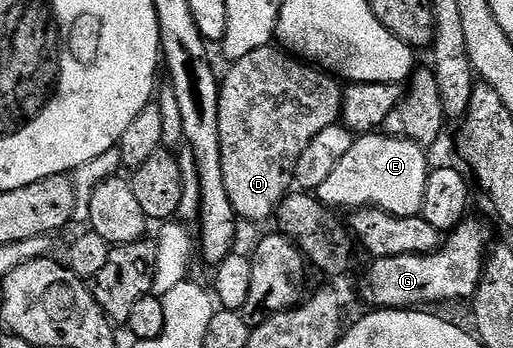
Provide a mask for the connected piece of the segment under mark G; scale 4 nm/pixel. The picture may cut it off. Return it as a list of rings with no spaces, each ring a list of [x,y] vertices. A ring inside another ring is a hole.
[[[464,220],[462,224],[455,230],[450,231],[446,235],[445,241],[442,247],[435,251],[433,254],[410,254],[409,256],[389,256],[388,258],[376,258],[370,264],[371,267],[367,270],[367,283],[363,286],[363,298],[368,302],[368,307],[378,308],[381,310],[410,310],[412,308],[431,308],[434,302],[459,302],[462,298],[467,300],[474,299],[479,282],[483,279],[483,268],[487,261],[487,255],[489,253],[489,245],[487,241],[490,240],[491,234],[487,231],[487,226],[483,222],[471,222],[472,220]]]

